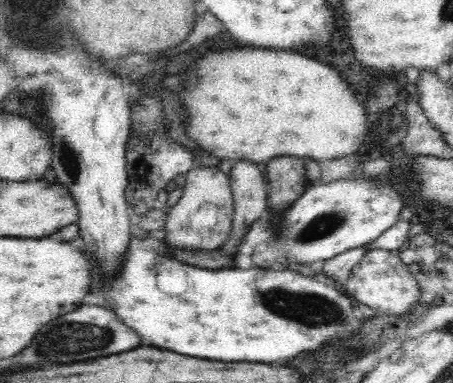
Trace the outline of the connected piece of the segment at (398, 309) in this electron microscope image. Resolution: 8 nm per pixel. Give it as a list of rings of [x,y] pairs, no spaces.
[[[371,249],[362,255],[345,281],[345,293],[355,303],[371,307],[375,314],[405,316],[421,300],[420,288],[407,265],[399,259],[400,250]]]

